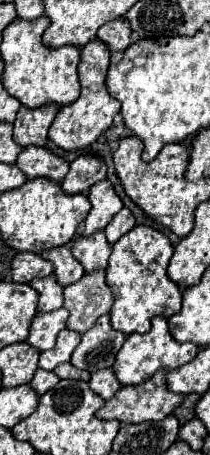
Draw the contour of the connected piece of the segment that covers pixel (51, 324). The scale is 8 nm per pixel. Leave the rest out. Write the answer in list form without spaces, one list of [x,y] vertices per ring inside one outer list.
[[[61,307],[53,313],[37,313],[31,321],[31,327],[29,327],[29,337],[27,337],[27,343],[39,351],[45,351],[45,349],[51,349],[55,339],[57,339],[57,333],[61,329],[65,329],[65,319],[69,317],[69,313]]]

